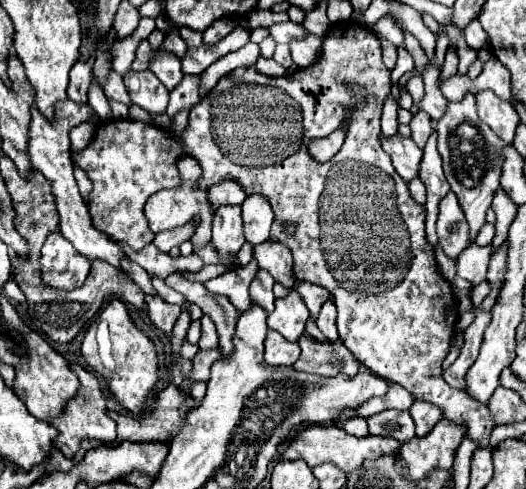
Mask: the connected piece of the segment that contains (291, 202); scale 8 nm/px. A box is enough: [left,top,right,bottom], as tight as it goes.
[72,22,496,448]

